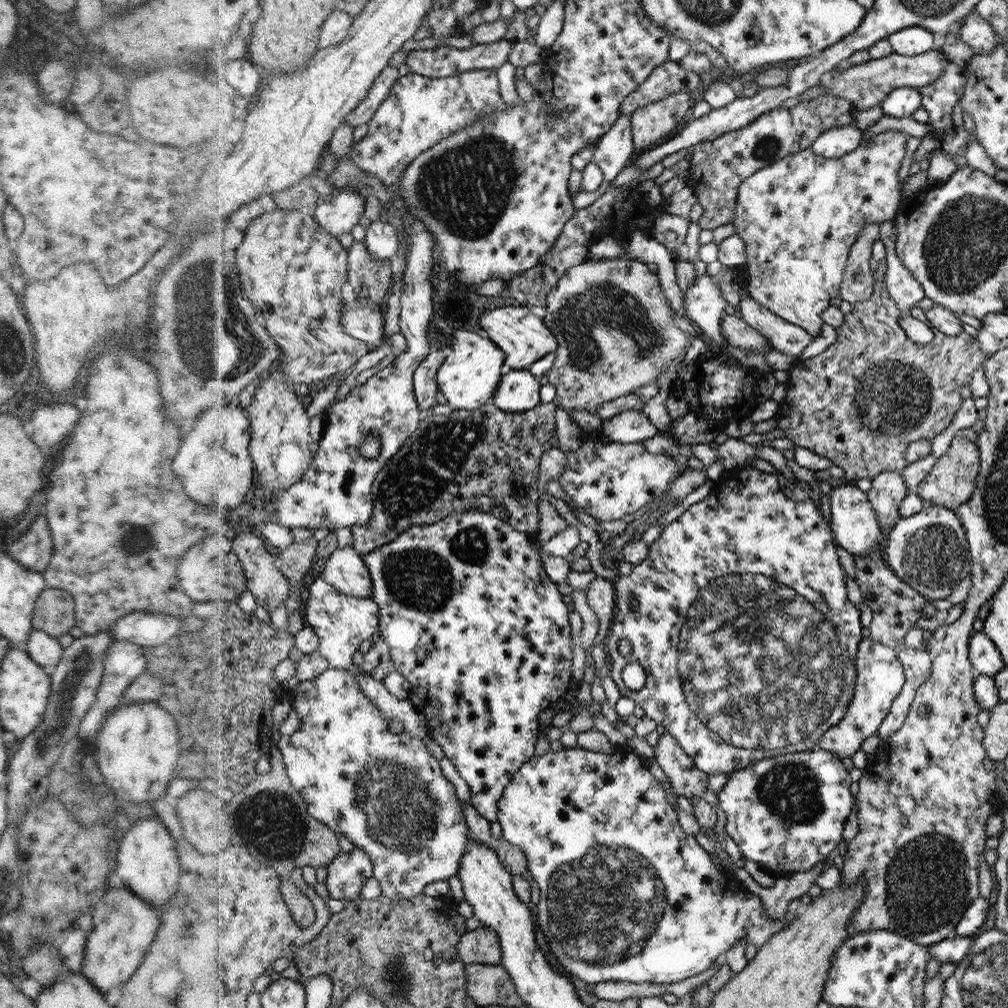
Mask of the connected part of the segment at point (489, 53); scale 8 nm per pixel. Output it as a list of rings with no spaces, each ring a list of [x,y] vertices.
[[[503,38],[492,43],[476,43],[470,48],[436,47],[435,49],[412,49],[404,62],[411,70],[411,77],[427,79],[447,79],[462,75],[468,70],[494,69],[508,61],[513,43]]]

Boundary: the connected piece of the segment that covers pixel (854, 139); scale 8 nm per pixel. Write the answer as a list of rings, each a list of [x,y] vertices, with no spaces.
[[[854,121],[840,127],[830,128],[813,143],[812,151],[824,157],[838,158],[850,153],[860,145],[863,130],[854,125]]]

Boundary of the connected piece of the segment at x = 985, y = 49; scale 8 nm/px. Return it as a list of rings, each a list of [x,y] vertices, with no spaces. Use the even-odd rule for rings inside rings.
[[[976,12],[969,13],[960,26],[959,36],[975,55],[992,54],[1000,44],[1000,35],[994,31],[993,25]]]

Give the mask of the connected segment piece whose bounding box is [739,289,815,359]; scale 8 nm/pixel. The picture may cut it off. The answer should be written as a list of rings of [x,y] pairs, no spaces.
[[[744,290],[740,292],[741,318],[757,331],[776,351],[799,358],[815,339],[805,332],[801,325],[775,316],[768,309],[757,304]]]

